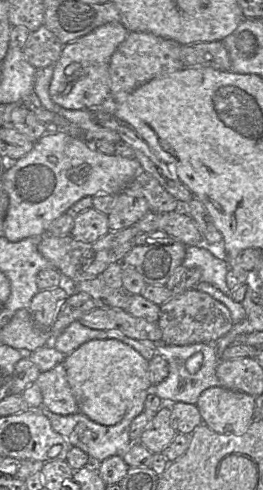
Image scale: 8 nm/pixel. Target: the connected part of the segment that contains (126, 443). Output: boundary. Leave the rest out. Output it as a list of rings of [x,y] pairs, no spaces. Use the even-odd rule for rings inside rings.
[[[150,390],[141,391],[131,403],[131,407],[125,413],[123,419],[113,425],[104,426],[90,420],[86,415],[82,413],[76,413],[72,415],[59,415],[49,411],[46,408],[41,408],[41,413],[45,415],[51,422],[51,426],[60,435],[62,435],[73,447],[78,447],[85,451],[91,459],[91,467],[97,466],[98,463],[102,462],[111,456],[124,455],[130,450],[133,442],[130,438],[129,431],[130,425],[133,419],[141,414],[145,409],[145,400]]]

